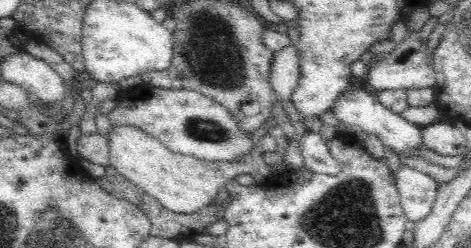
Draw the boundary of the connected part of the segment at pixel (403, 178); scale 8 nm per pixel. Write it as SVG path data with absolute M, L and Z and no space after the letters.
M403 165L396 172L395 179L400 204L407 220L415 223L428 216L440 184L429 175Z

